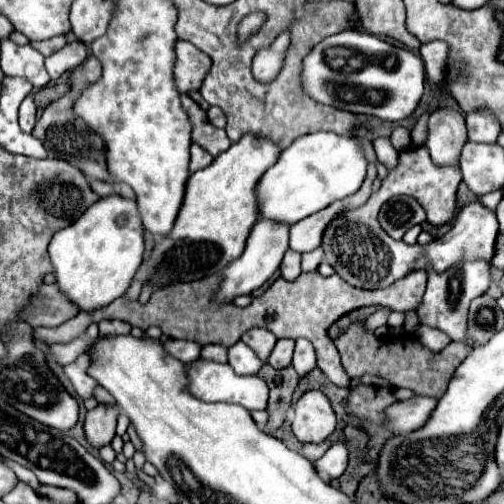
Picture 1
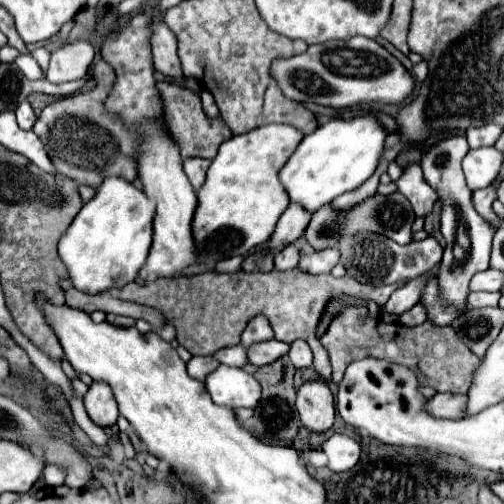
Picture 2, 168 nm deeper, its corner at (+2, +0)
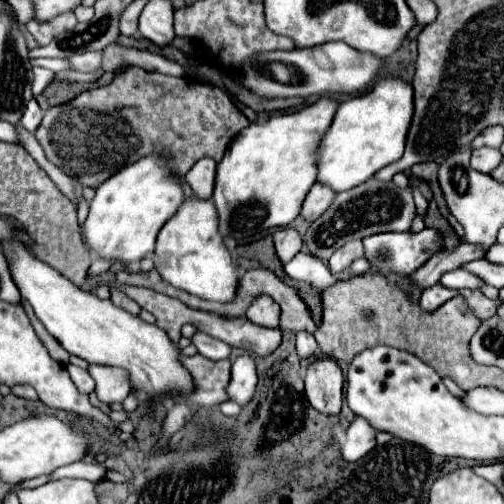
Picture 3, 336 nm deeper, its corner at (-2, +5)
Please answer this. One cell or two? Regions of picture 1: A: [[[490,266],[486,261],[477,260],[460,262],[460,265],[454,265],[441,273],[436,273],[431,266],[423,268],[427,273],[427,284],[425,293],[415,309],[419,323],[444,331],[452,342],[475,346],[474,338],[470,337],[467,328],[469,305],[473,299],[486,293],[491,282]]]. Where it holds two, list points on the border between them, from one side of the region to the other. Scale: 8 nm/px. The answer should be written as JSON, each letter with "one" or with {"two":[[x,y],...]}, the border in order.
{"A":"one"}

